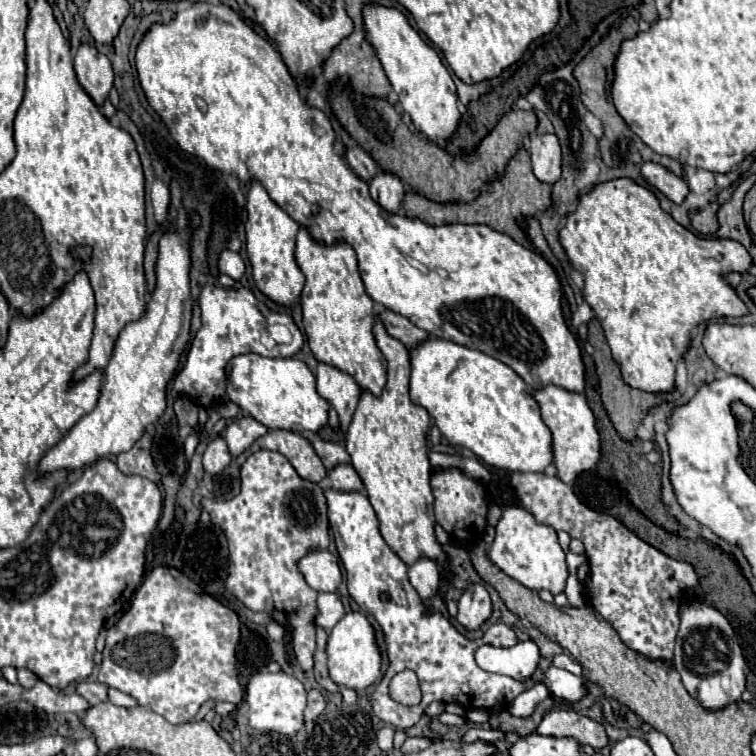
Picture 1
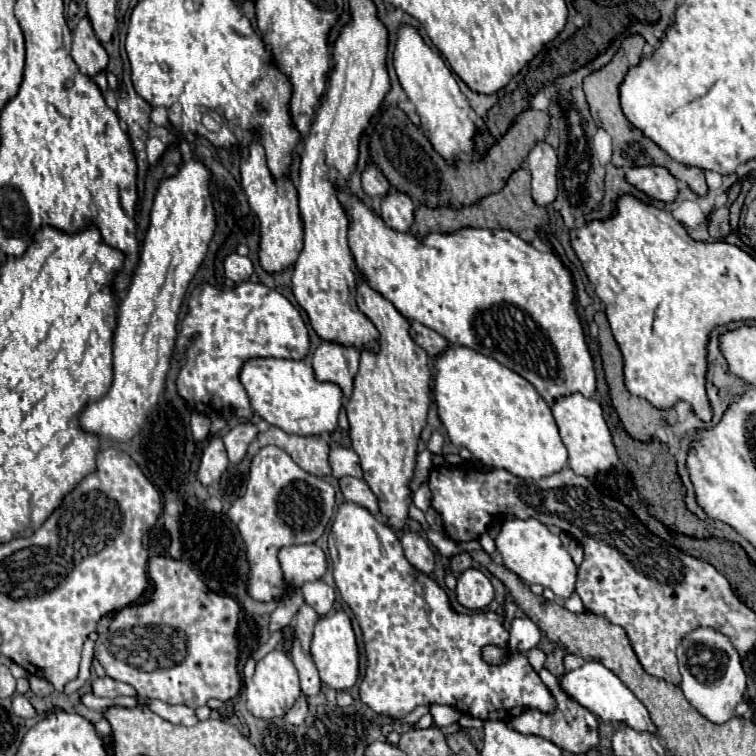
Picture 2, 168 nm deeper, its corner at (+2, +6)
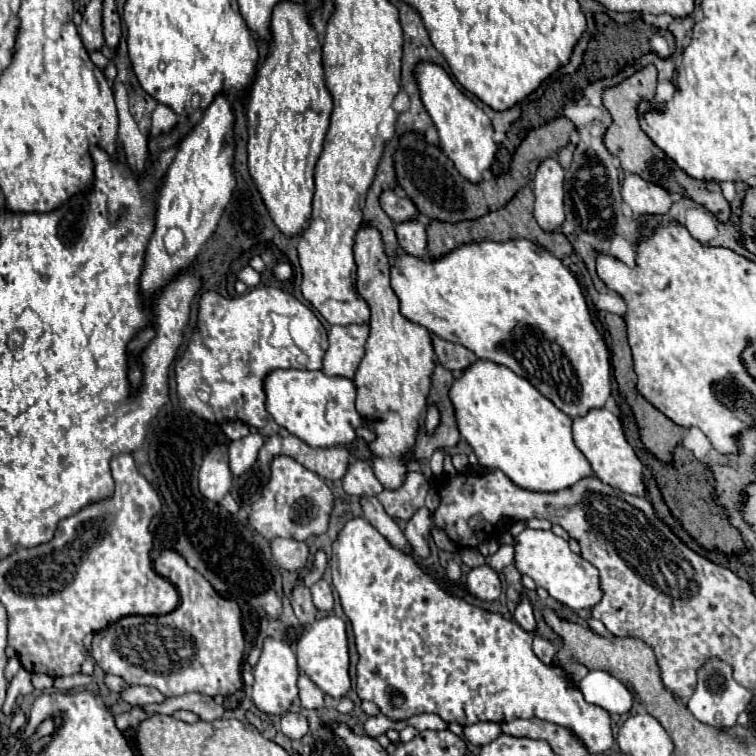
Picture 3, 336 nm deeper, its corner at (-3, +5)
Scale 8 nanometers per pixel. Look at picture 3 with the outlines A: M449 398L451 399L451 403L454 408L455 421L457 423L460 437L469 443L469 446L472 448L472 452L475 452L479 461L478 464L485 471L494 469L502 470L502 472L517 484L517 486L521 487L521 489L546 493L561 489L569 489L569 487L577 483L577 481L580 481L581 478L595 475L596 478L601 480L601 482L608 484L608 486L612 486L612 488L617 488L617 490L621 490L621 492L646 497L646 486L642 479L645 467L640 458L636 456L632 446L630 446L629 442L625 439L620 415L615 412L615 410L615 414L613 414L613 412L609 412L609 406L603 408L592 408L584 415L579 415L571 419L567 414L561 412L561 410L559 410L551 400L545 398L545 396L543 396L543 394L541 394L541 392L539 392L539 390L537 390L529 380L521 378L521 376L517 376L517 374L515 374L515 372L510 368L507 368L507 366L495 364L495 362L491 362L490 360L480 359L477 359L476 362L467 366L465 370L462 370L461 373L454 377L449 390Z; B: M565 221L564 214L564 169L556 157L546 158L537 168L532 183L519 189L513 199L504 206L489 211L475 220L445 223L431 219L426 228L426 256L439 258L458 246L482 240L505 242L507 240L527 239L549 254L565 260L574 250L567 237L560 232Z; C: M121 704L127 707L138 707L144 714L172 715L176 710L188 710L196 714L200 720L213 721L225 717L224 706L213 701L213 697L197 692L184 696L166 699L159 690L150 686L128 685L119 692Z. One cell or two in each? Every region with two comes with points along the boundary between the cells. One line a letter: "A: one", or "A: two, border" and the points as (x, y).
A: two, border (572, 419), (572, 442), (584, 455), (592, 474)
B: two, border (531, 184), (533, 217), (537, 224), (542, 229), (559, 229)
C: two, border (166, 699), (142, 704), (138, 707)

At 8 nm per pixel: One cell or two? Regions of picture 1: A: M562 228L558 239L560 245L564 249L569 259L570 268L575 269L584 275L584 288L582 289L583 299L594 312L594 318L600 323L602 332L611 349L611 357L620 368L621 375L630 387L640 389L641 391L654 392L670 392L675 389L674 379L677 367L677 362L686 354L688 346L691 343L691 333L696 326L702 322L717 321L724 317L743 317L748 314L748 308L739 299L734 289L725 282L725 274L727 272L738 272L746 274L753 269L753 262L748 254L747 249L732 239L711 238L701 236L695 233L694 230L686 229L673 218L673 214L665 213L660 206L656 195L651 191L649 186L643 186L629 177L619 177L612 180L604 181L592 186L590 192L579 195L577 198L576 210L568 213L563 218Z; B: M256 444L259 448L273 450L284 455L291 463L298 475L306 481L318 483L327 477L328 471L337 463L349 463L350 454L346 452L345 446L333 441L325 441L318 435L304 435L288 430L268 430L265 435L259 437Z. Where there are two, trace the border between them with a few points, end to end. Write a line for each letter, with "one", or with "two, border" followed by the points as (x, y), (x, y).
A: one
B: two, border (308, 436), (311, 447), (327, 471)

